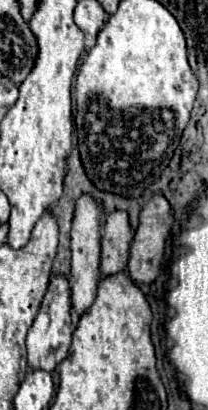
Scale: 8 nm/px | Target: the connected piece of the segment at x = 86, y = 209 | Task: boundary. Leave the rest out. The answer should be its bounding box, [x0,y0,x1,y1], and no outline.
[71,196,101,316]

